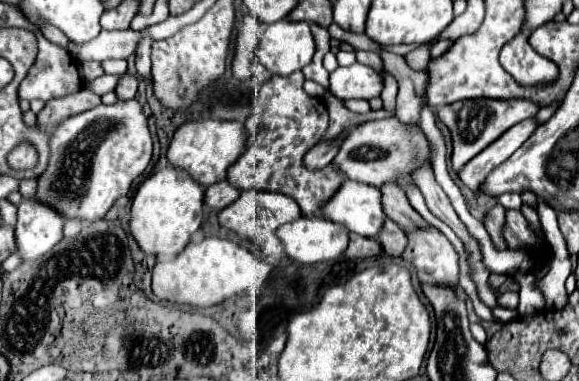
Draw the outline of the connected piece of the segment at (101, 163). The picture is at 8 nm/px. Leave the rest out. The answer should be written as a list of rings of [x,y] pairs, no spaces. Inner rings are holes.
[[[137,99],[119,101],[115,105],[97,105],[91,111],[73,115],[65,119],[57,129],[51,133],[51,159],[45,173],[37,179],[37,201],[63,211],[65,217],[73,219],[79,217],[83,221],[97,221],[101,219],[113,203],[127,195],[135,177],[139,177],[151,161],[153,141],[147,125],[147,115]]]

